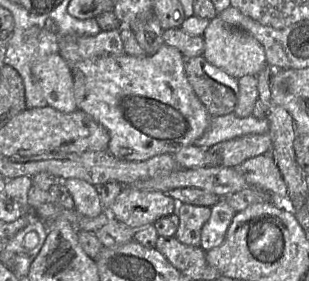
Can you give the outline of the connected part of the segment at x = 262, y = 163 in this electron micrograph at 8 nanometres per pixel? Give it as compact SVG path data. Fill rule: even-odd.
M270 153L250 158L236 169L256 189L281 200L287 195L287 186Z

